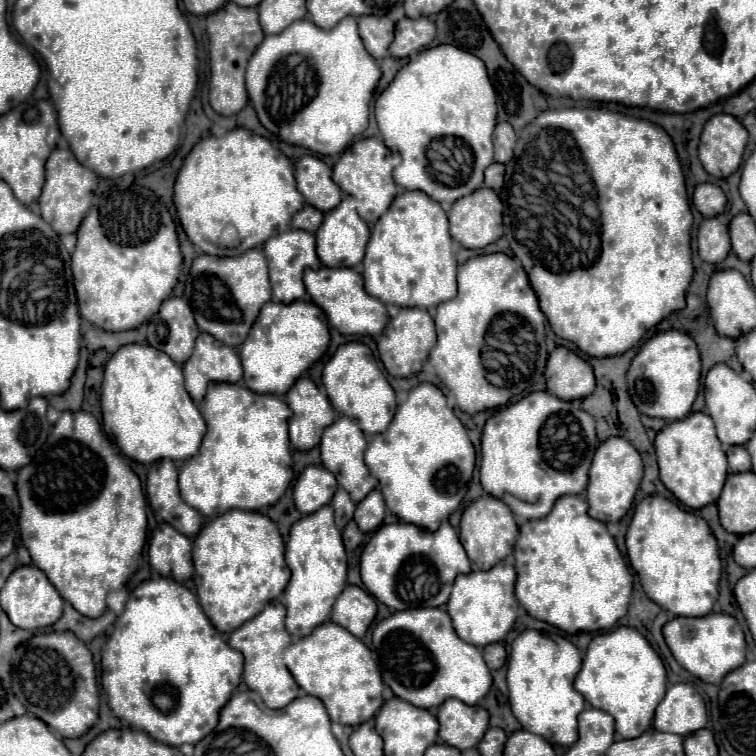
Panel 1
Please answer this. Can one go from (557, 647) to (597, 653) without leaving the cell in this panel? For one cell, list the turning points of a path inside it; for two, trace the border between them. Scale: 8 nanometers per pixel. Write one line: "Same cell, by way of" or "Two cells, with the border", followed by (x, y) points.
Two cells, with the border (582, 654), (582, 665), (573, 685), (584, 696), (587, 704)

